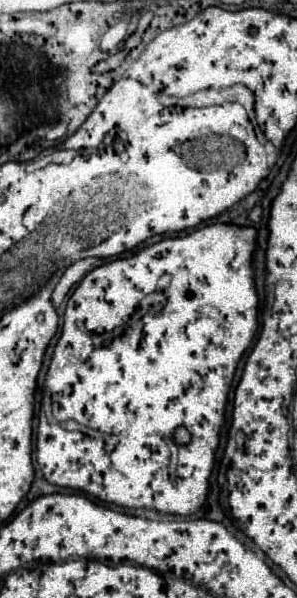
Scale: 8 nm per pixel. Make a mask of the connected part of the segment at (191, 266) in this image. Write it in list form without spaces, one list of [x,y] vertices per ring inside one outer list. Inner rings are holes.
[[[230,223],[209,224],[206,225],[206,227],[202,227],[202,229],[198,229],[198,231],[194,231],[194,233],[190,233],[190,235],[186,235],[186,237],[162,239],[162,241],[158,241],[158,243],[154,243],[154,245],[150,245],[150,247],[140,249],[140,251],[138,251],[136,255],[132,255],[132,257],[126,257],[126,259],[116,259],[116,261],[112,261],[112,263],[106,263],[106,265],[96,267],[96,269],[92,269],[90,273],[86,273],[86,277],[78,283],[78,287],[74,289],[74,293],[70,295],[70,299],[68,299],[68,303],[66,303],[66,310],[64,311],[61,321],[62,335],[60,335],[60,339],[58,339],[56,347],[54,347],[52,361],[50,361],[50,367],[48,367],[48,373],[46,373],[44,385],[45,388],[52,391],[52,407],[54,410],[54,417],[56,417],[58,421],[74,419],[76,423],[80,423],[80,425],[84,425],[84,427],[88,427],[88,429],[96,429],[96,431],[100,431],[100,433],[108,433],[108,435],[112,435],[112,439],[104,441],[104,439],[88,437],[88,435],[82,435],[82,433],[78,433],[78,431],[66,431],[66,429],[60,429],[58,425],[38,427],[38,439],[36,439],[36,461],[38,461],[40,471],[42,471],[42,475],[44,475],[44,479],[46,479],[48,483],[58,485],[58,487],[68,487],[68,489],[78,489],[78,491],[84,491],[84,493],[88,493],[88,495],[98,497],[100,501],[114,503],[114,505],[118,505],[118,507],[128,507],[128,509],[154,509],[154,507],[158,509],[158,507],[162,507],[162,495],[166,495],[166,491],[170,491],[170,479],[174,479],[174,455],[178,455],[178,445],[174,445],[174,437],[172,437],[172,433],[174,433],[174,429],[176,429],[176,427],[182,427],[182,395],[186,395],[186,391],[194,391],[194,387],[202,387],[202,383],[198,383],[198,371],[206,371],[206,367],[238,367],[238,361],[242,359],[242,355],[246,352],[242,351],[242,335],[250,335],[250,339],[252,339],[253,342],[258,332],[258,295],[254,295],[254,311],[250,311],[250,291],[256,291],[256,283],[254,283],[254,265],[252,265],[252,255],[254,255],[254,251],[258,249],[256,239],[258,239],[258,231],[256,231],[254,227],[238,227],[238,225],[230,225]],[[166,275],[168,275],[168,279],[170,279],[170,281],[168,281],[168,285],[166,285],[166,287],[162,287],[162,279],[164,279]],[[158,289],[160,289],[160,293],[164,295],[164,301],[162,301],[162,303],[156,303],[156,305],[150,305],[150,309],[146,311],[146,315],[142,315],[140,319],[139,316],[135,317],[134,313],[140,309],[142,301],[144,301],[148,295],[156,293]],[[124,324],[125,326],[128,325],[128,327],[124,329],[124,333],[122,333],[122,335],[118,335],[118,337],[112,337],[112,339],[110,339],[110,347],[106,347],[106,345],[104,345],[104,347],[96,349],[96,345],[94,345],[94,337],[96,337],[96,335],[102,335],[104,331],[112,331],[114,327],[122,327]]]

